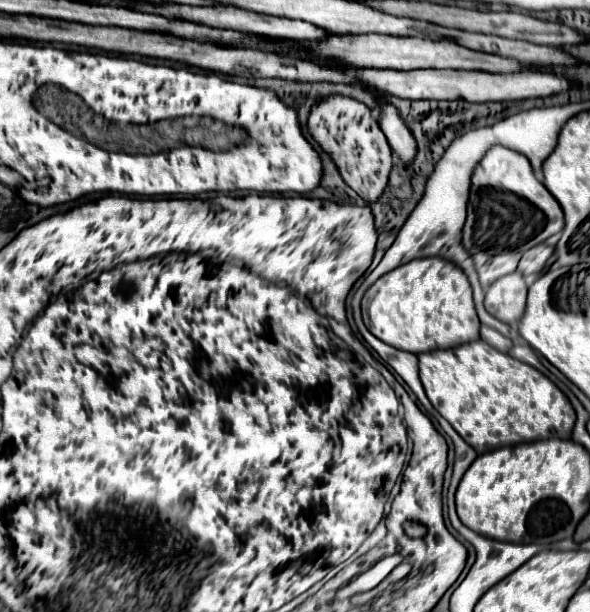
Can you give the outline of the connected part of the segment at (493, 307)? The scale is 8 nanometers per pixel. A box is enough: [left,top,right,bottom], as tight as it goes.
[484,272,528,326]

